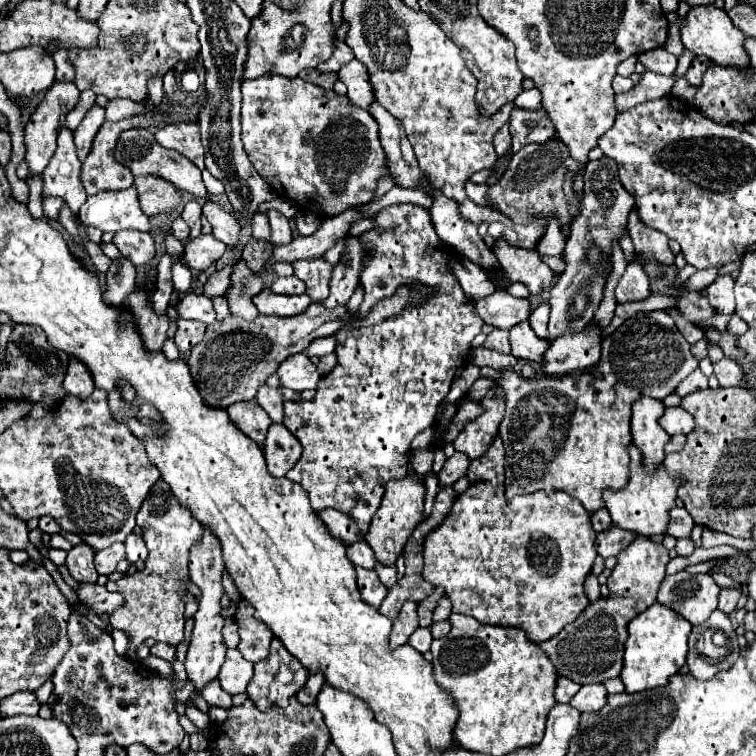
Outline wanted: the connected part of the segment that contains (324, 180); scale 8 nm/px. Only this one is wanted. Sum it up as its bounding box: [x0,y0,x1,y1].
[242,74,386,218]

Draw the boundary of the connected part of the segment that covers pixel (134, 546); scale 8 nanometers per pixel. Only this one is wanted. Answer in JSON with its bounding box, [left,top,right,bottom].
[126,534,148,562]

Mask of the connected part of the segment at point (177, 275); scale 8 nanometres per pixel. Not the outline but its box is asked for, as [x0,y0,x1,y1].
[172,262,192,296]

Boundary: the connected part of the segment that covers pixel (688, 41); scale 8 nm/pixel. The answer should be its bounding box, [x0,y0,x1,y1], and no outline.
[680,6,750,68]

